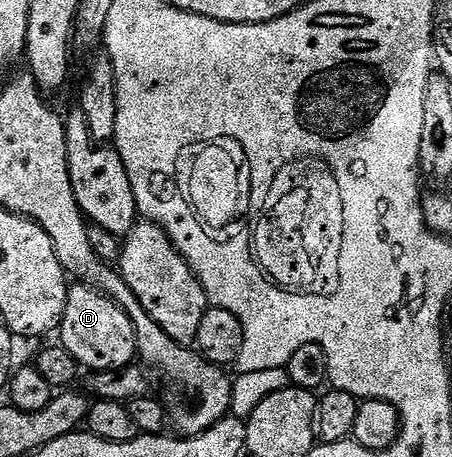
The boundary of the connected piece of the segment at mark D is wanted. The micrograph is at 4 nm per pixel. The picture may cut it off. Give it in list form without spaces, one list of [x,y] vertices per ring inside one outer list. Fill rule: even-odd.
[[[75,283],[68,288],[63,322],[57,330],[62,348],[87,371],[117,371],[136,360],[135,332],[129,315],[105,293],[86,284]]]

